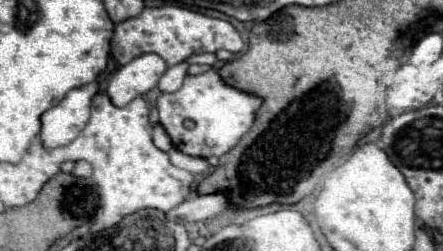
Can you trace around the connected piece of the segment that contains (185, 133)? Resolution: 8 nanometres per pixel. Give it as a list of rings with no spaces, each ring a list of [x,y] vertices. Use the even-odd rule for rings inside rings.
[[[206,71],[196,77],[186,77],[182,89],[176,93],[164,93],[156,107],[160,111],[160,125],[168,131],[178,151],[192,157],[220,157],[228,153],[244,133],[248,133],[260,103],[260,97],[228,87],[216,71]],[[186,119],[192,119],[196,125],[192,129],[184,127]]]

